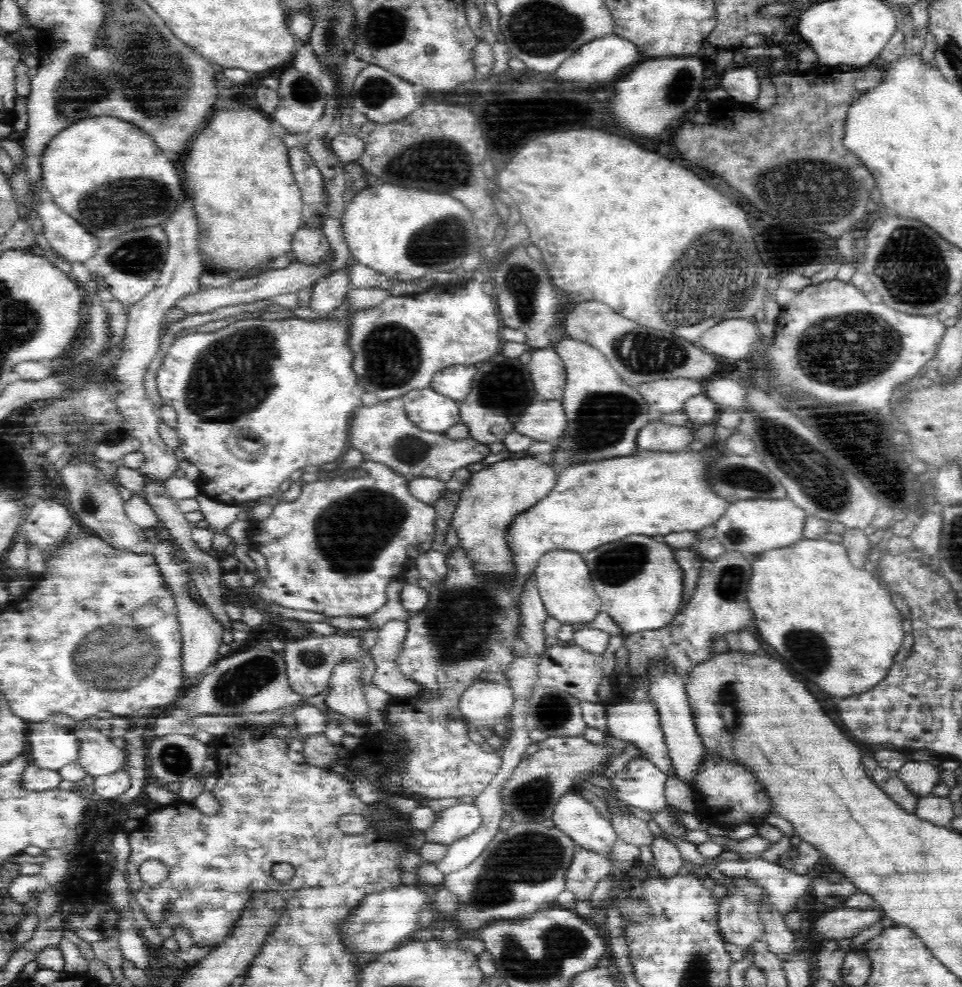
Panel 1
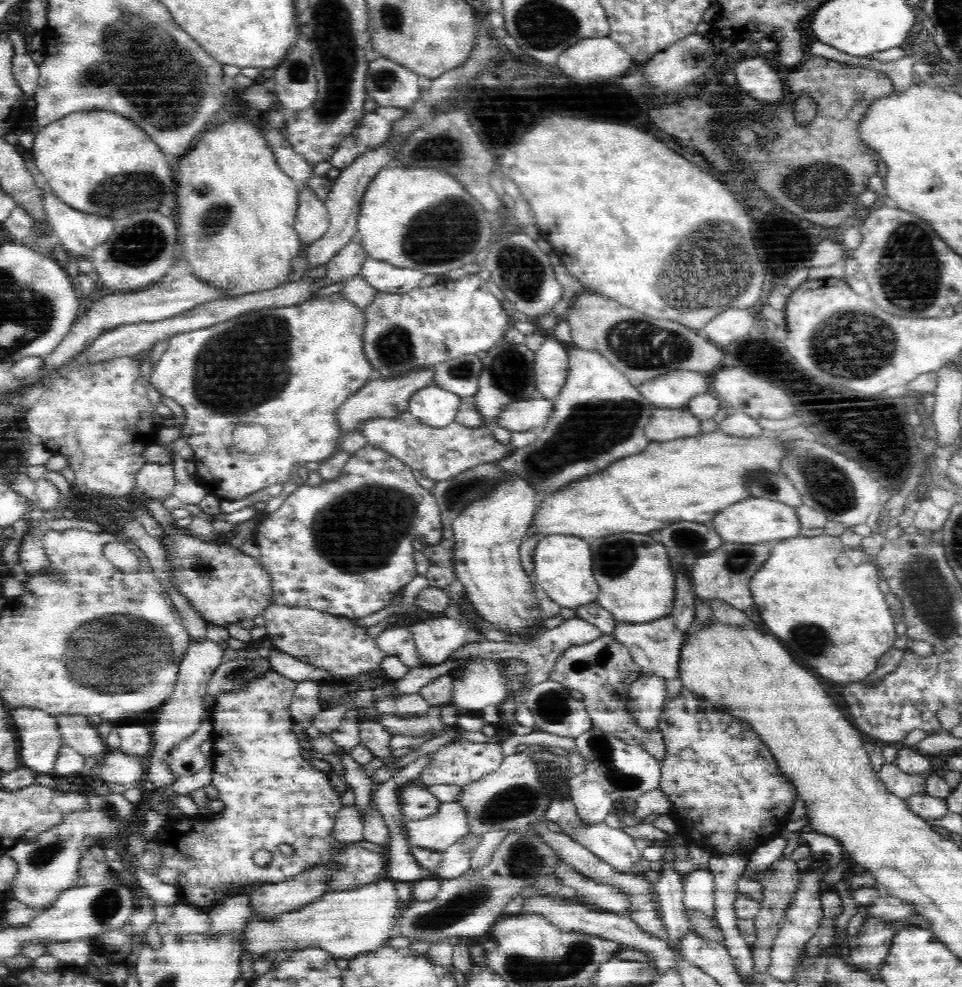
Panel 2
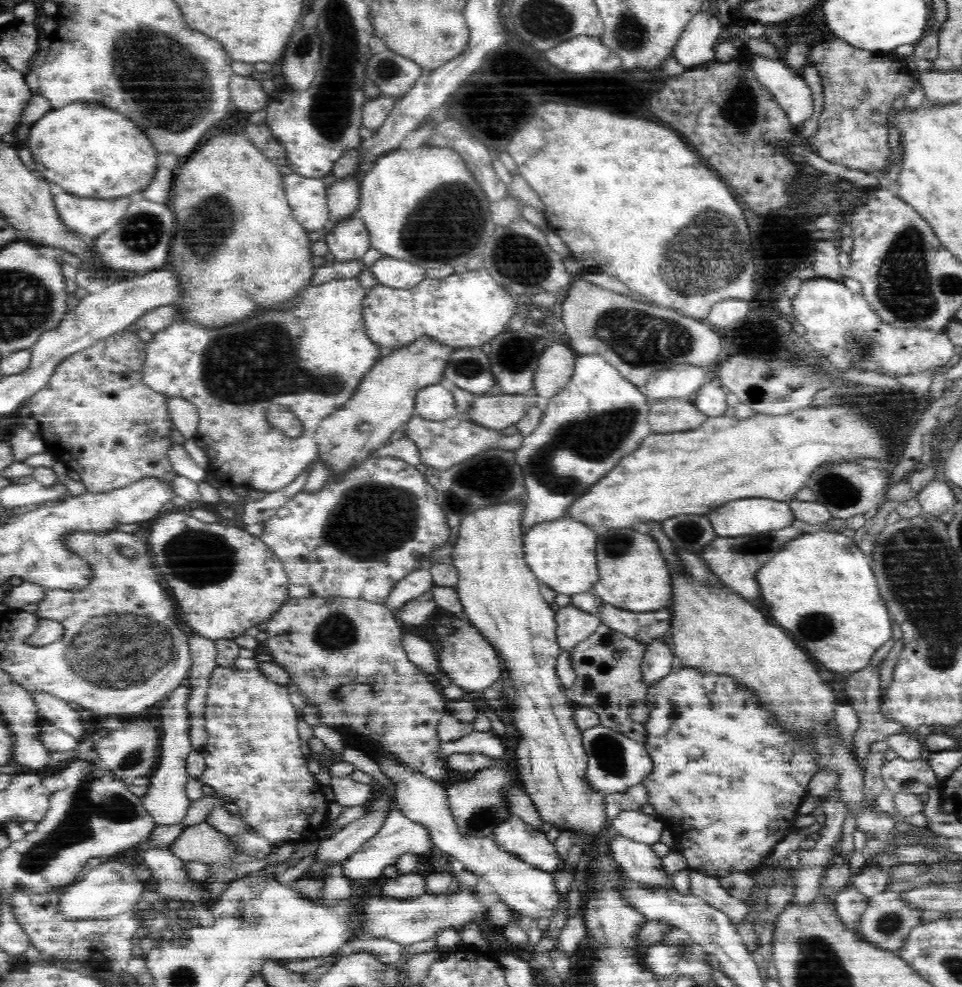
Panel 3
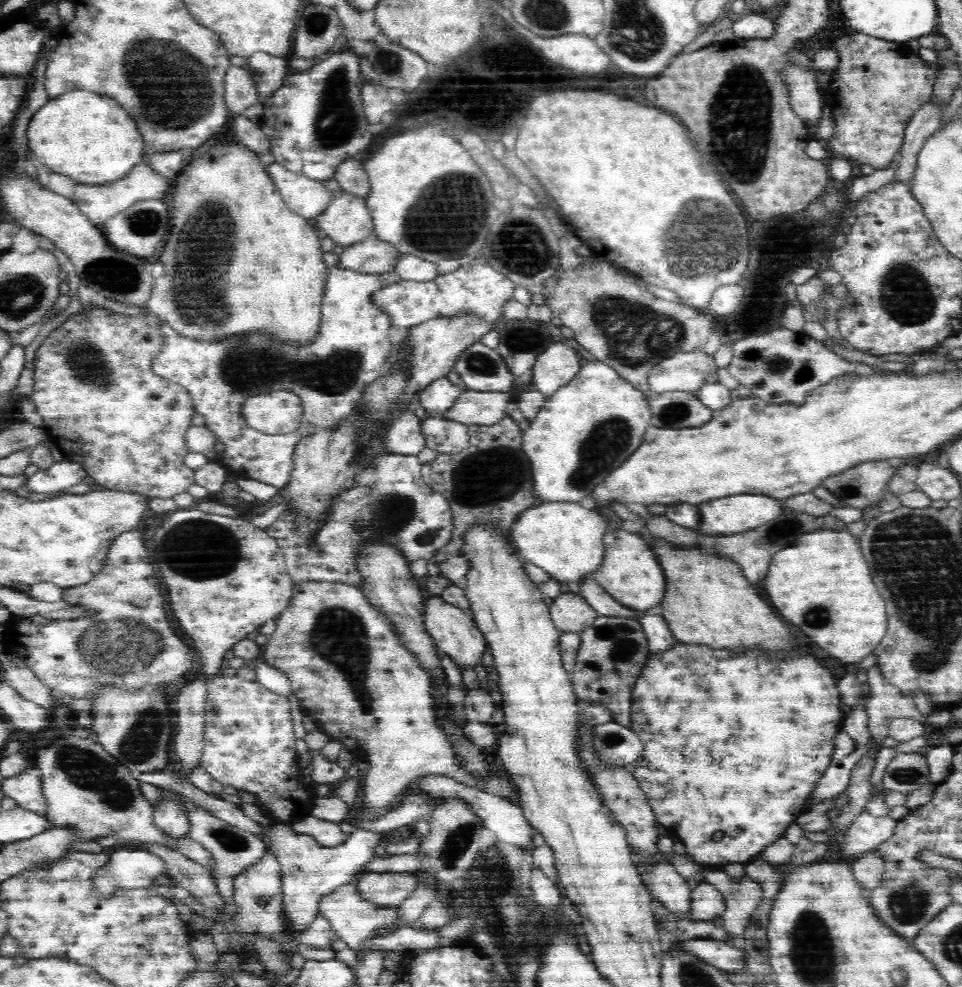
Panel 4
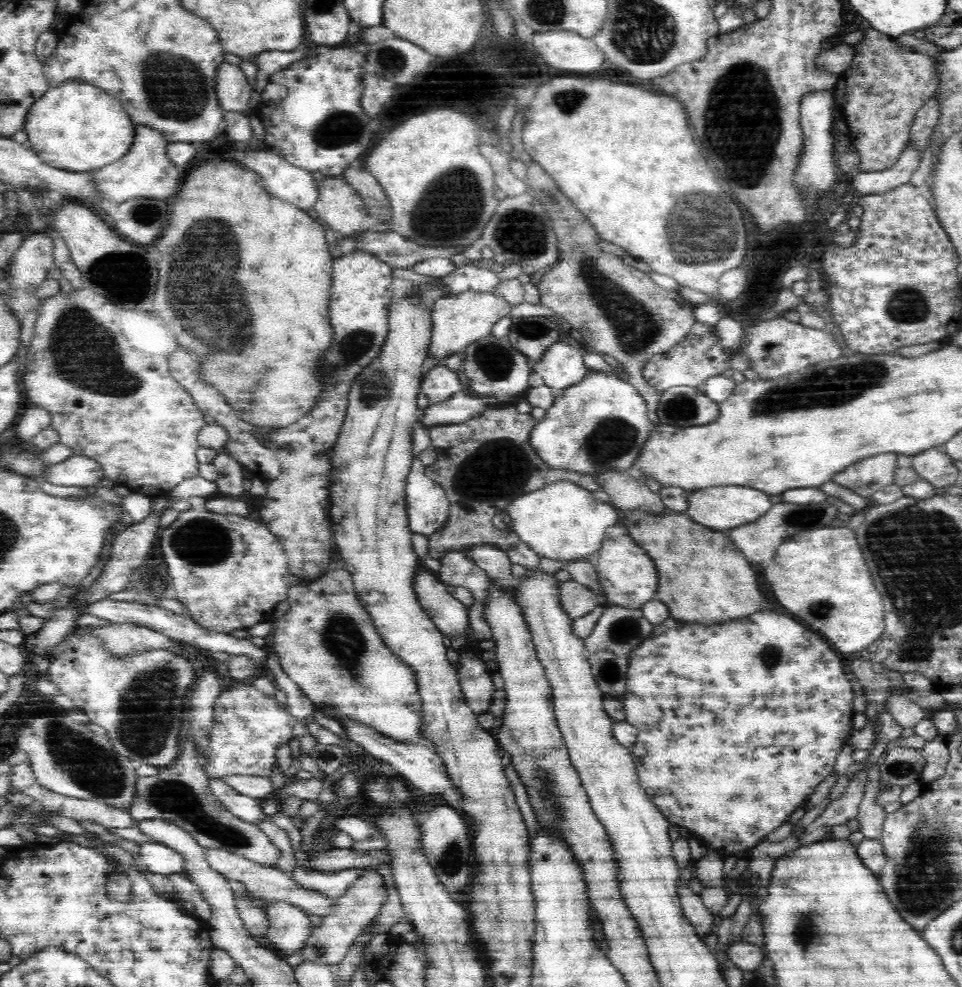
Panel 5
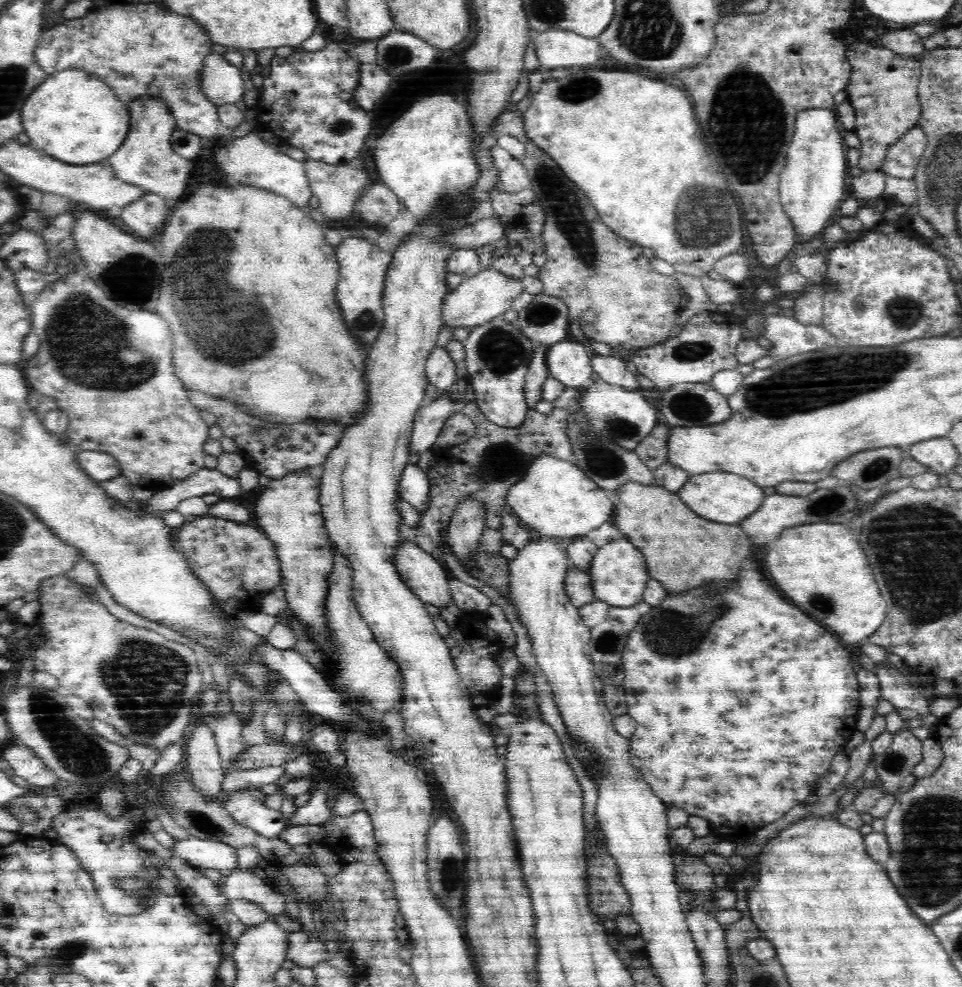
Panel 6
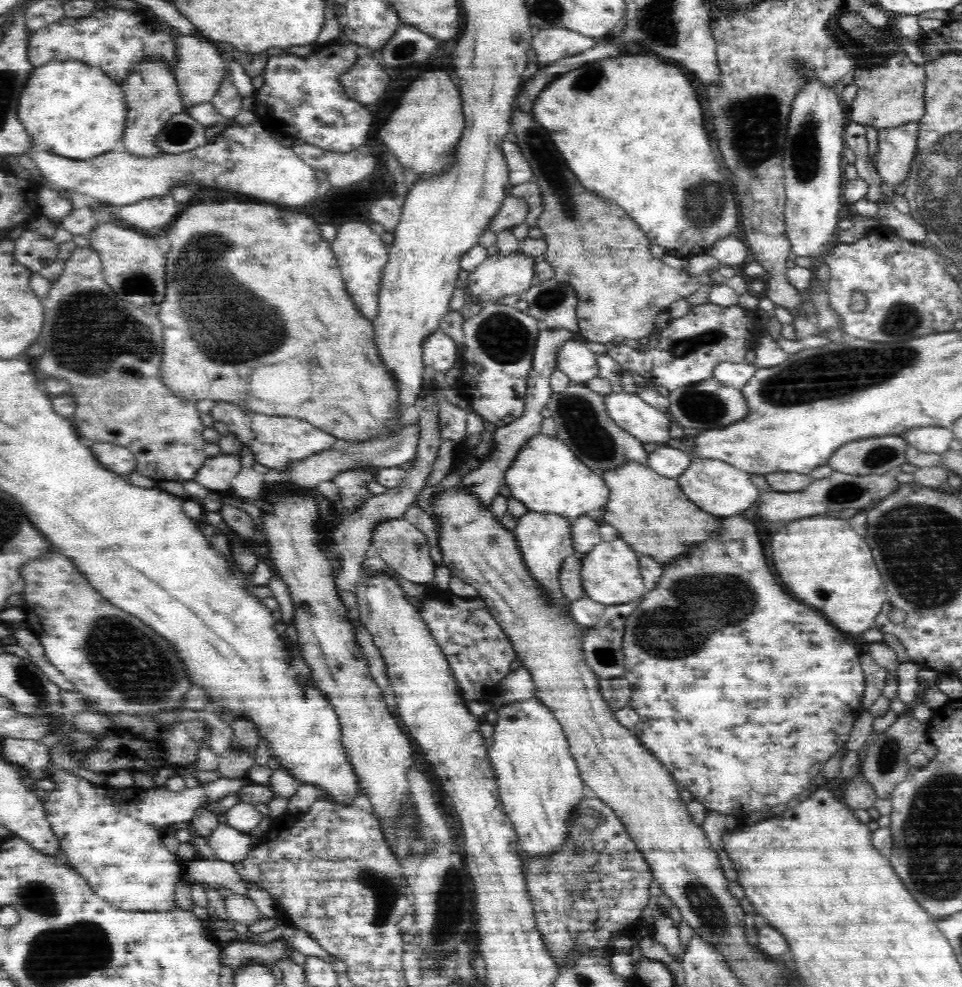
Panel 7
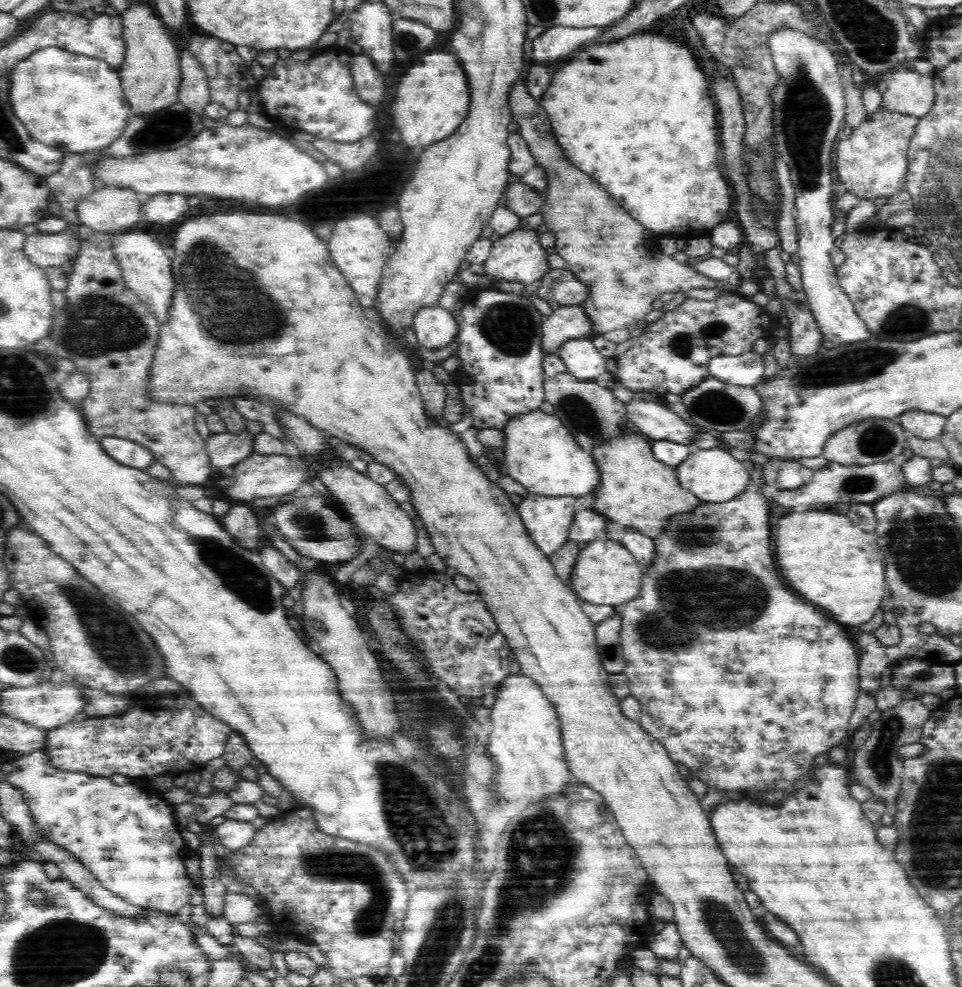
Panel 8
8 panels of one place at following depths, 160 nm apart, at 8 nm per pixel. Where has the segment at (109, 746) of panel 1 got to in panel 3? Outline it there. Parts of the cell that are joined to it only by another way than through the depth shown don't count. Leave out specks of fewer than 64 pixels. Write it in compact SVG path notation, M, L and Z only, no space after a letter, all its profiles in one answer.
M37 691L32 697L34 697L34 703L40 714L52 726L70 733L76 740L84 740L86 728L78 714L78 708L70 708L71 704L48 693L38 693Z

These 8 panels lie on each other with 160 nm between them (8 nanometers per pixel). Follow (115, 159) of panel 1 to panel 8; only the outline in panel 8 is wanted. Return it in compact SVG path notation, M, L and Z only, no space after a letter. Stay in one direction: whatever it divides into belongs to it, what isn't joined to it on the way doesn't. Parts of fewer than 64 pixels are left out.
M55 45L40 48L40 50L33 52L31 56L26 57L24 61L21 61L12 72L10 72L9 83L12 84L9 89L9 97L14 115L19 118L25 128L28 128L28 133L31 137L48 146L58 148L65 154L70 152L90 152L92 150L107 148L107 146L114 143L124 133L129 122L129 117L132 116L130 104L126 101L126 96L124 95L124 91L122 91L119 71L116 71L116 69L108 65L108 62L98 60L95 57L80 55L80 53L68 52L67 49L56 48Z

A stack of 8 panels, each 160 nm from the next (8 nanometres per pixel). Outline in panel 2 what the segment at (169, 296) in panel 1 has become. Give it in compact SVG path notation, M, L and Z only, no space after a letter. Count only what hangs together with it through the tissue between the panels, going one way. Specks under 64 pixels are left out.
M144 463L135 478L134 494L146 494L138 499L160 499L173 494L176 475L171 464Z

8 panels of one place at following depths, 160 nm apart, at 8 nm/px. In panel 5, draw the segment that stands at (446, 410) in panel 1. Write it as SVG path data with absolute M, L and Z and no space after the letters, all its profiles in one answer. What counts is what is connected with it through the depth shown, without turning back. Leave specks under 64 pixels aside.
M438 364L427 372L419 390L427 396L430 405L444 402L460 391L462 385L458 373L443 364Z

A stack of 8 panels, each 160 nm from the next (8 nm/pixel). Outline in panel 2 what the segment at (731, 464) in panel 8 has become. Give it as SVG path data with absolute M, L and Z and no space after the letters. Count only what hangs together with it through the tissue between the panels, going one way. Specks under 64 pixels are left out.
M748 497L730 504L722 512L716 513L712 523L722 541L740 544L761 544L795 538L799 536L801 528L795 507L766 497Z

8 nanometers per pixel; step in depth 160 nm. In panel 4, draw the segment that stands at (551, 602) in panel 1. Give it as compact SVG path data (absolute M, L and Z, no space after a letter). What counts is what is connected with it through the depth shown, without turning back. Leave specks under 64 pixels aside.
M568 499L536 502L520 512L510 528L511 541L522 560L542 568L550 579L566 588L567 583L580 584L603 562L606 518Z

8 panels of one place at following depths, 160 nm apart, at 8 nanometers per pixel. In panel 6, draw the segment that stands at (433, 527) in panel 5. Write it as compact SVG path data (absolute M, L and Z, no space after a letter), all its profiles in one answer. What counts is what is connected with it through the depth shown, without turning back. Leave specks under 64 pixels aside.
M411 461L404 468L398 484L399 496L410 503L419 513L428 508L428 496L430 493L430 483L426 472Z

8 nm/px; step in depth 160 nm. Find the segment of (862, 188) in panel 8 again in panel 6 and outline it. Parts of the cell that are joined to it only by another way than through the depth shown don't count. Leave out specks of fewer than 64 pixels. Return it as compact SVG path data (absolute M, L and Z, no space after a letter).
M918 126L913 127L888 148L880 170L894 178L914 179L916 166L926 146L926 133Z

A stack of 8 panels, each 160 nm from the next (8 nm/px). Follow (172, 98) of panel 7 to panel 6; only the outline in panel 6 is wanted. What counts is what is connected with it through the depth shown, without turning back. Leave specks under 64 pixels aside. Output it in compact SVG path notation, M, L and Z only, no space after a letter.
M138 97L128 108L131 121L129 134L120 148L106 160L110 161L115 176L120 180L127 181L128 184L138 184L152 194L174 198L172 204L179 202L178 198L184 196L184 188L190 182L194 164L172 148L171 137L176 130L176 120L171 109L156 97Z

